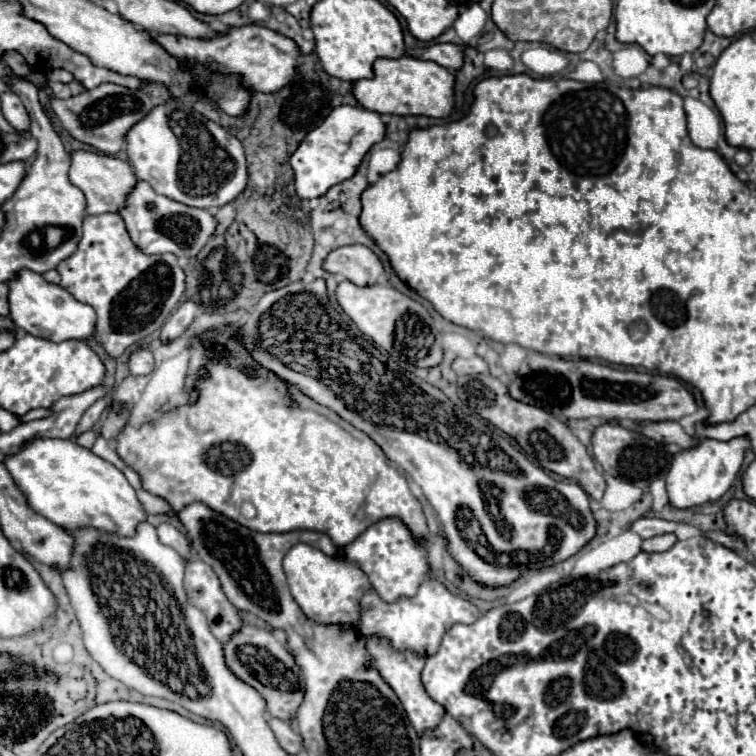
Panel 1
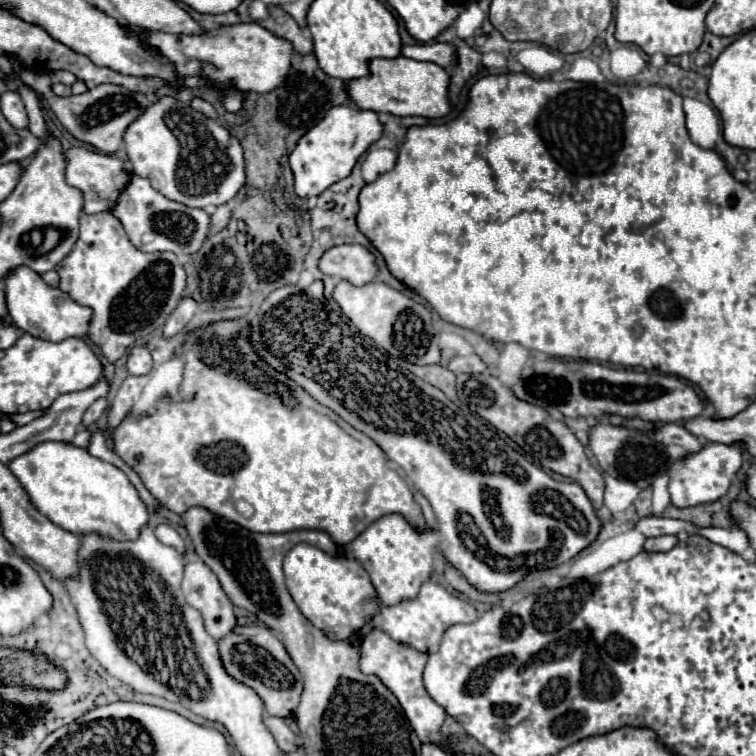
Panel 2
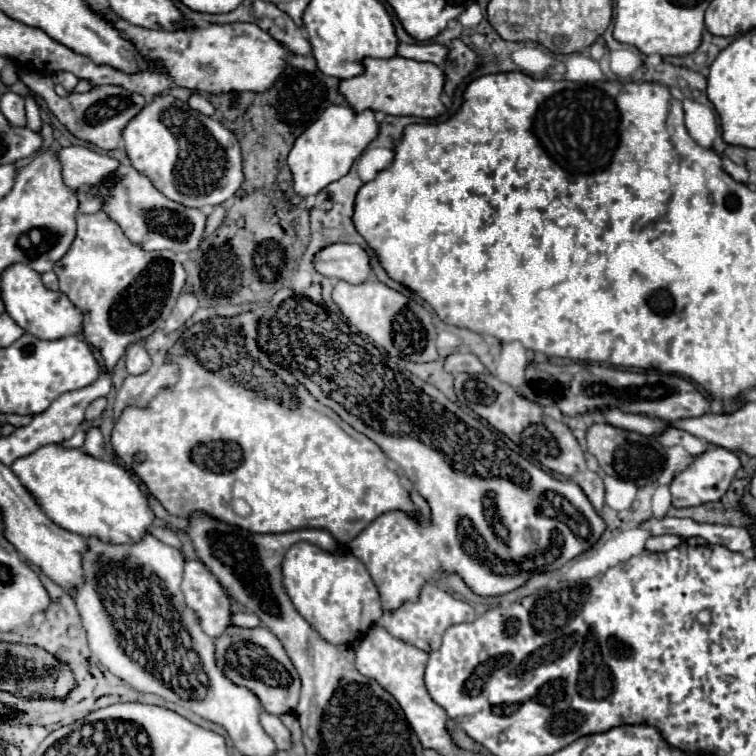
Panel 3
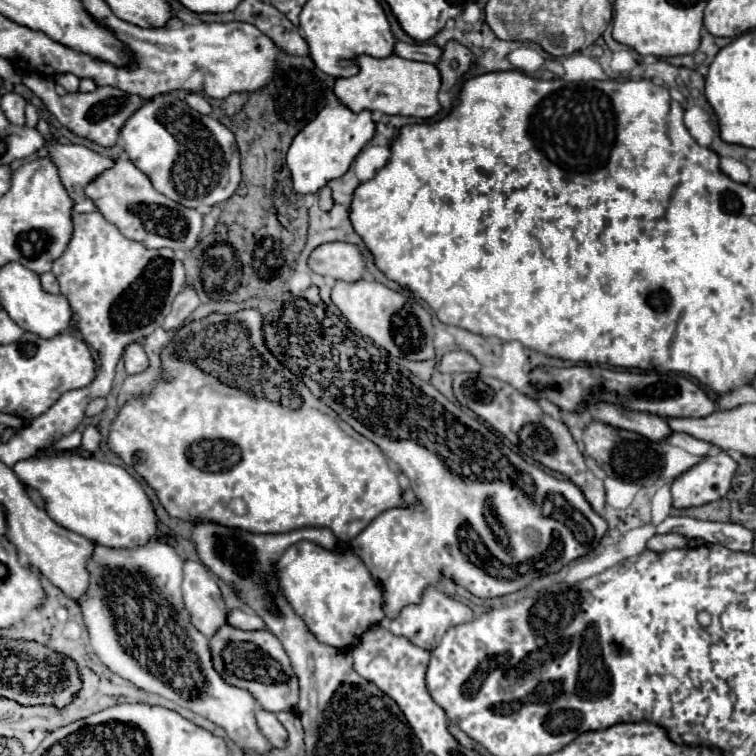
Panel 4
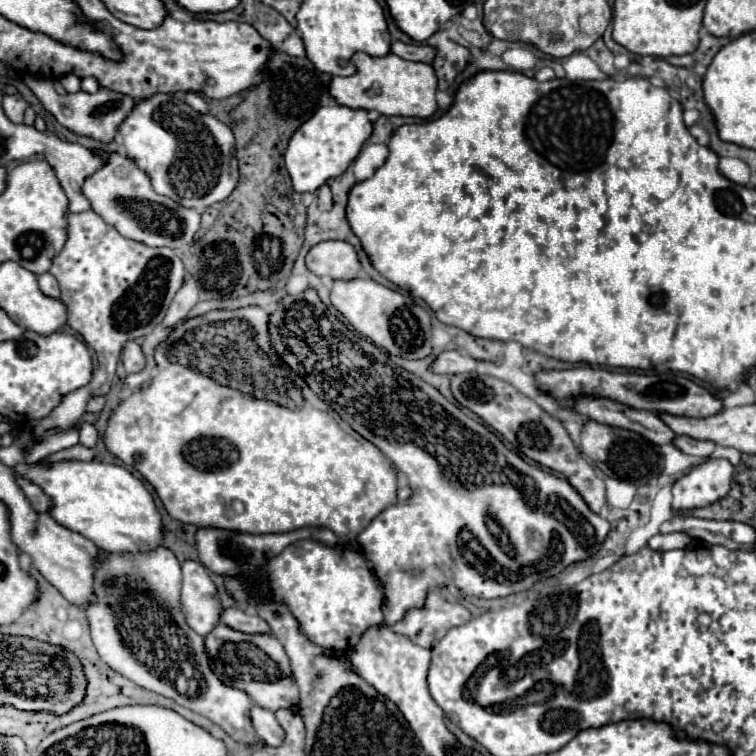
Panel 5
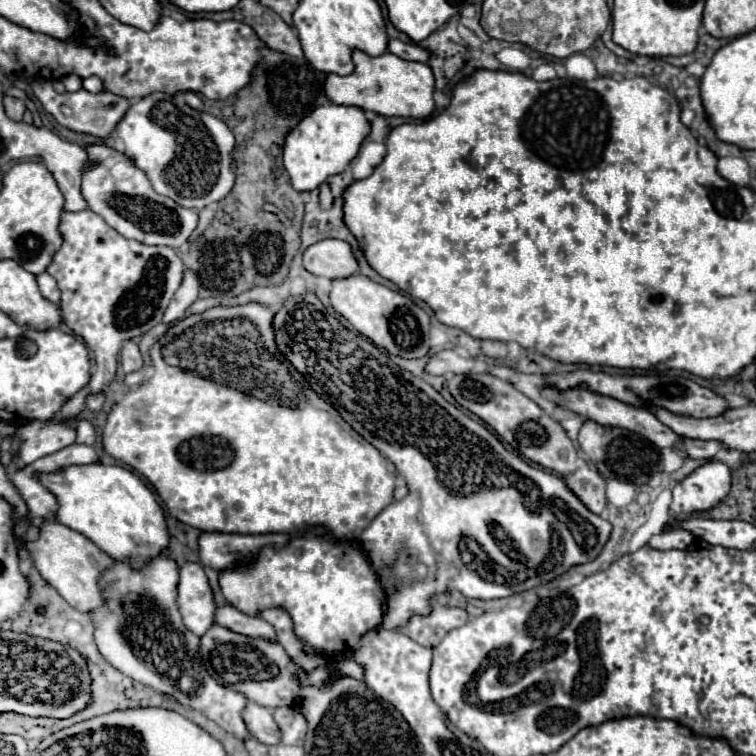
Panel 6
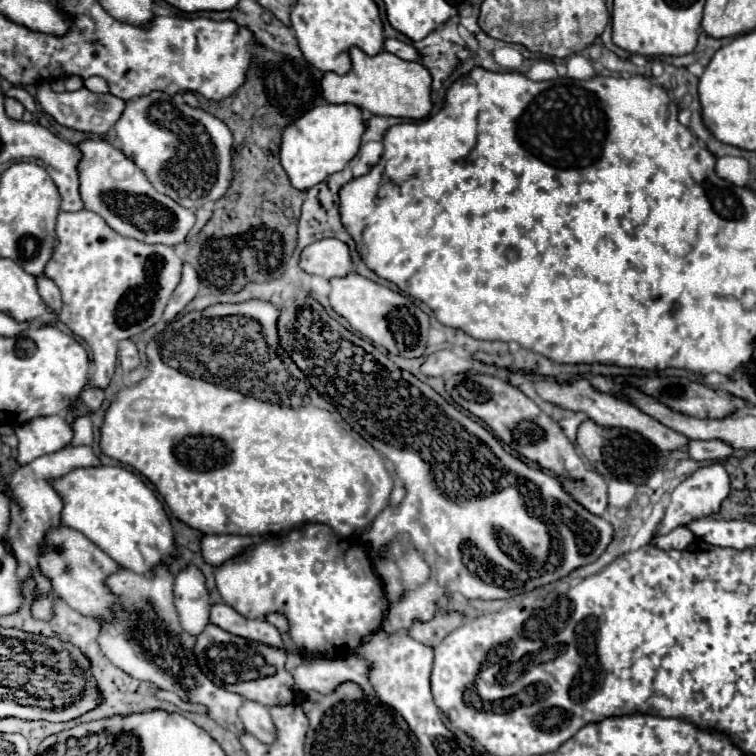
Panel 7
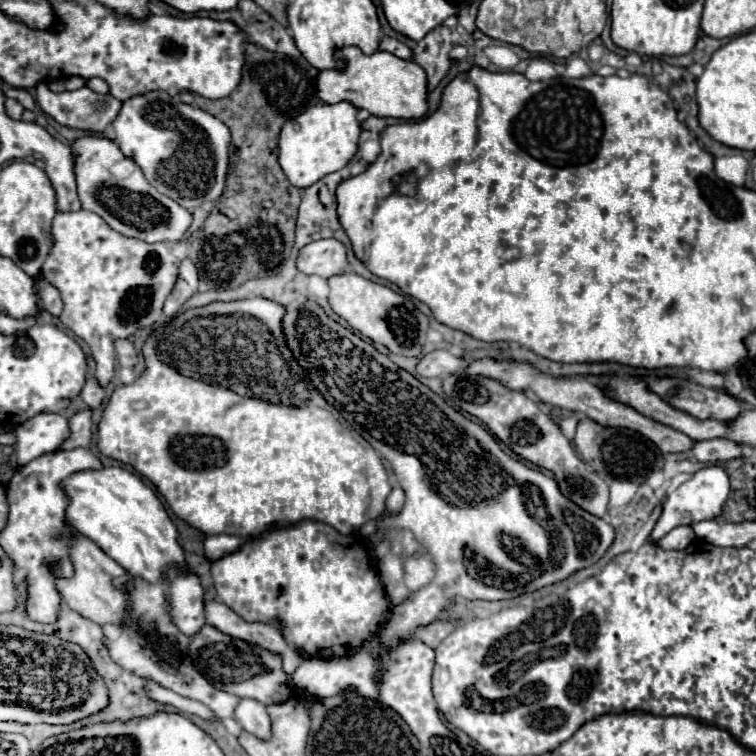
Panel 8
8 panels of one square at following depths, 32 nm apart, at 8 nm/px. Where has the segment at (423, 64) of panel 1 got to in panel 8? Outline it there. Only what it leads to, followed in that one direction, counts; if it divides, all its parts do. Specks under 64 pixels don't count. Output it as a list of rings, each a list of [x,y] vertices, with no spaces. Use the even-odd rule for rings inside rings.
[[[356,46],[338,48],[336,60],[344,60],[342,70],[320,70],[316,78],[318,98],[324,104],[336,104],[346,100],[356,108],[368,110],[372,116],[392,116],[406,120],[416,120],[426,114],[426,74],[412,60],[402,60],[390,52],[380,50],[366,56]]]

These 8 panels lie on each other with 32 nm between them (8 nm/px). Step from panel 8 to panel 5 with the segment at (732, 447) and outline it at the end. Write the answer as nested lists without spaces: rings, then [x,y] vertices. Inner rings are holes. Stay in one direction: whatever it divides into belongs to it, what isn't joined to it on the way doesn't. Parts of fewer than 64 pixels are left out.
[[[676,436],[674,446],[678,446],[682,452],[698,458],[710,458],[712,452],[716,450],[714,442],[704,442],[704,440],[694,440],[690,436]]]

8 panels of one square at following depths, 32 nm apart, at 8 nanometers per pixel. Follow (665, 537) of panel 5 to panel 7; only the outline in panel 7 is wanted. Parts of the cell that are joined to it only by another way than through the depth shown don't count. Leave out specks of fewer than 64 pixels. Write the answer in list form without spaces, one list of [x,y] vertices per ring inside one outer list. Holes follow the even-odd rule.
[[[678,526],[664,536],[652,538],[652,544],[658,546],[660,550],[684,550],[692,540],[694,540],[692,530],[686,528],[686,526]]]

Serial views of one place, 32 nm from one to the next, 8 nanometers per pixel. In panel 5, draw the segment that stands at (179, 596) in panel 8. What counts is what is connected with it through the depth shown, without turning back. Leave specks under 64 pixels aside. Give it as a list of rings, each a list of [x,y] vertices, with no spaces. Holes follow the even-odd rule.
[[[186,560],[182,564],[182,592],[180,592],[182,612],[186,614],[186,624],[196,632],[206,636],[216,624],[220,624],[222,606],[216,598],[216,588],[200,562]]]

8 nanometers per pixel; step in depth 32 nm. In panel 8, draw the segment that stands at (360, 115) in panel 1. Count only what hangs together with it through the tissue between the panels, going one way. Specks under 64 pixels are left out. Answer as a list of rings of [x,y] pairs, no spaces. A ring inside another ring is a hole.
[[[348,102],[316,104],[300,116],[288,120],[278,138],[278,164],[286,178],[296,188],[308,188],[330,172],[336,172],[348,164],[356,154],[360,122],[356,120],[356,108]]]

